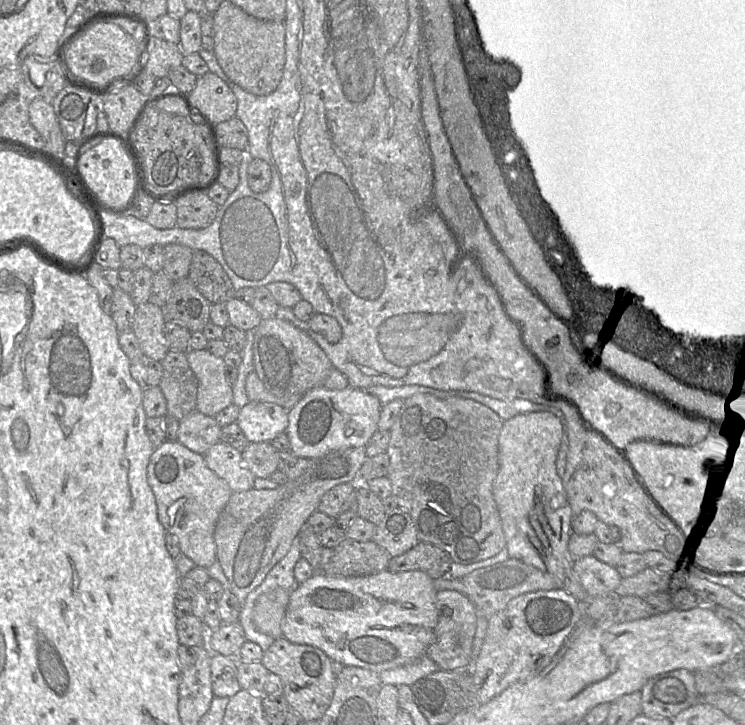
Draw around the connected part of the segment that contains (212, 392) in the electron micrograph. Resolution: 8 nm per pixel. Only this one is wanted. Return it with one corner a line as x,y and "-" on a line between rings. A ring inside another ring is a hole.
206,349
189,350
186,355
197,379
196,410
214,417
233,404
233,385
227,382
224,360

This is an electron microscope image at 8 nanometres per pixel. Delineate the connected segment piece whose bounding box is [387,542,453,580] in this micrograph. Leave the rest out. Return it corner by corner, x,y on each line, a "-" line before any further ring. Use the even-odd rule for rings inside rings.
418,542
402,555
391,557
387,570
392,573
419,570
433,580
441,578
453,563
444,550
425,542

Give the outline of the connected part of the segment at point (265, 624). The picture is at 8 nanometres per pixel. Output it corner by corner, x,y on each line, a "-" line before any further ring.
276,588
261,594
256,599
252,621
258,631
274,639
282,637
281,623
288,607
290,591

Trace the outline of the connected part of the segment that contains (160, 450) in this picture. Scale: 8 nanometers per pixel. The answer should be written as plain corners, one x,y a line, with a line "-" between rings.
166,440
155,448
147,466
147,481
155,497
158,519
167,533
177,537
181,554
189,557
196,566
211,566
216,561
215,527
233,492
229,485
209,469
203,455
191,451
177,440

